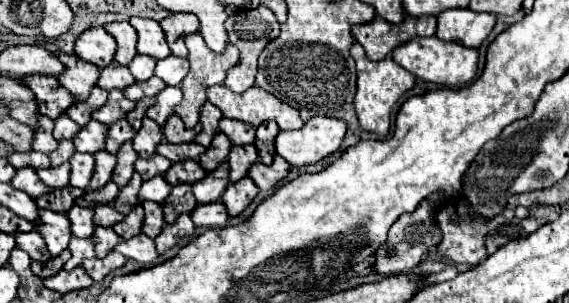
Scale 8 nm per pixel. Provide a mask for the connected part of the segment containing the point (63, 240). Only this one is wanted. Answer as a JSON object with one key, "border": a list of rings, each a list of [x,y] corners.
{"border":[[[40,210],[40,222],[34,222],[34,226],[36,226],[36,232],[40,232],[40,236],[44,238],[52,256],[58,256],[68,246],[72,232],[70,232],[70,222],[66,214]]]}

